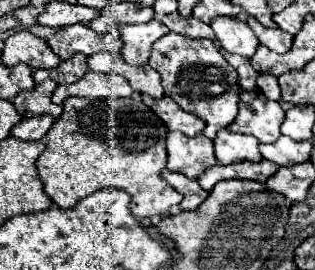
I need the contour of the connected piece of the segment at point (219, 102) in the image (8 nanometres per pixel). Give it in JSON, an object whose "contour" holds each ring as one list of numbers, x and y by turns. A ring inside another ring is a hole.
{"contour":[[178,33,164,35,152,49,150,61,162,77,164,91,184,111,206,121,204,135,214,139,216,133,228,127,238,113,238,73,224,61,218,47,210,39,190,39]]}

